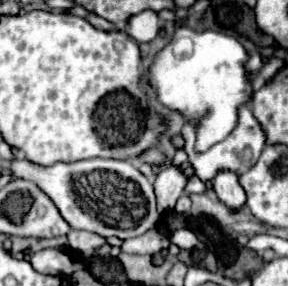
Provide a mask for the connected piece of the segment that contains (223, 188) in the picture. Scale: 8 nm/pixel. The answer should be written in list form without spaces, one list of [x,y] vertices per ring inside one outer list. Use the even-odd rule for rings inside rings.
[[[216,173],[216,177],[212,179],[212,189],[216,191],[218,199],[222,203],[226,203],[230,209],[240,209],[244,207],[246,201],[246,193],[238,183],[238,175],[236,173]]]

